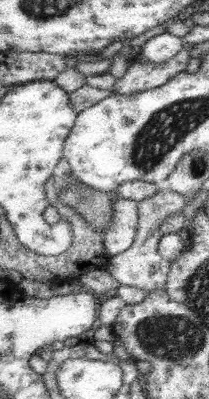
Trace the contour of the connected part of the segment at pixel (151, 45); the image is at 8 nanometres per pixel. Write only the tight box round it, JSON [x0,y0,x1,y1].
[135,31,187,63]

